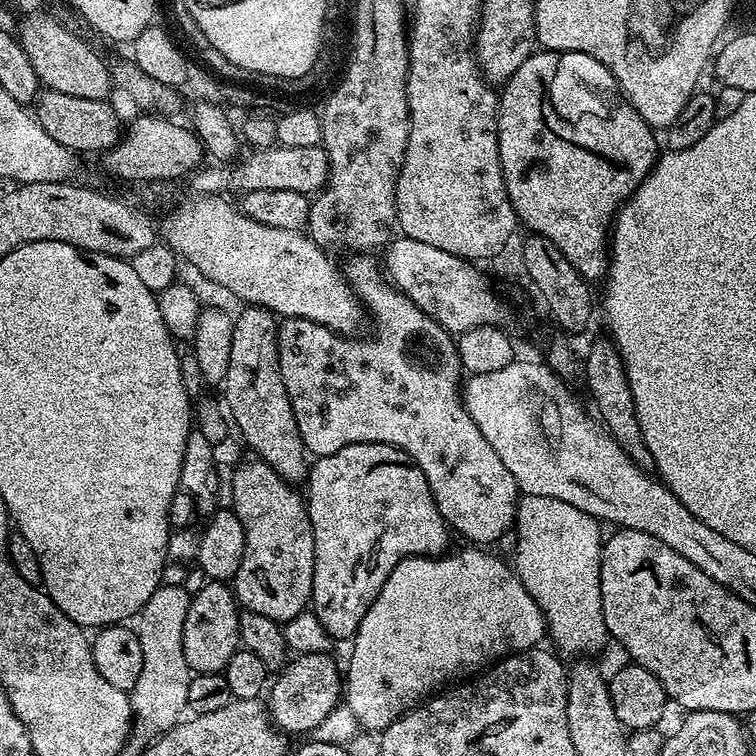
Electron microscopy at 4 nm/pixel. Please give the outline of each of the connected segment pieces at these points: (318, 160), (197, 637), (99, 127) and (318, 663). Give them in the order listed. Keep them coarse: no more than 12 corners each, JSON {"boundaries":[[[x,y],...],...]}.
{"boundaries":[[[320,144],[261,148],[192,173],[193,193],[328,185]],[[235,591],[194,592],[182,650],[193,673],[223,672],[241,647]],[[41,91],[36,120],[71,152],[108,153],[122,124],[108,100]],[[327,651],[293,655],[266,707],[281,732],[312,734],[341,703]]]}

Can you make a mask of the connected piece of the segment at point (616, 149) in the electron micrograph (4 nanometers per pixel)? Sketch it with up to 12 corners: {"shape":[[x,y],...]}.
{"shape":[[585,52],[502,85],[516,219],[605,279],[657,133]]}

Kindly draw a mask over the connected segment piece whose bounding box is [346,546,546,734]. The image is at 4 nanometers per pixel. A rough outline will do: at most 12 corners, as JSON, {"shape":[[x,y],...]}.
{"shape":[[491,551],[411,556],[350,644],[346,705],[383,732],[545,639]]}

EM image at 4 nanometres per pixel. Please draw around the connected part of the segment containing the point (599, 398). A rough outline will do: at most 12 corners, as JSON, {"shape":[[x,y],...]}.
{"shape":[[600,340],[582,376],[604,431],[643,472],[656,463],[638,426],[620,353]]}

